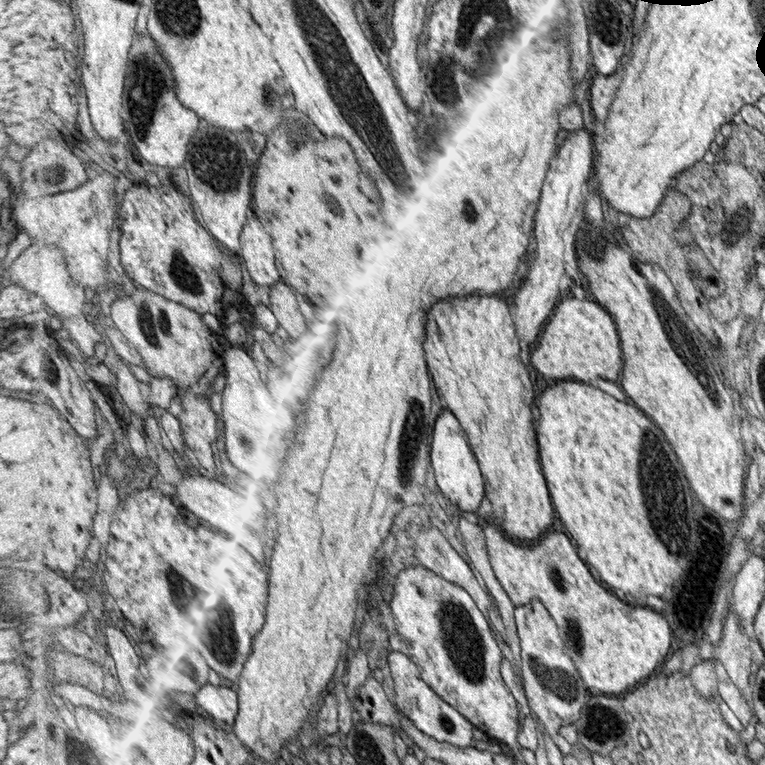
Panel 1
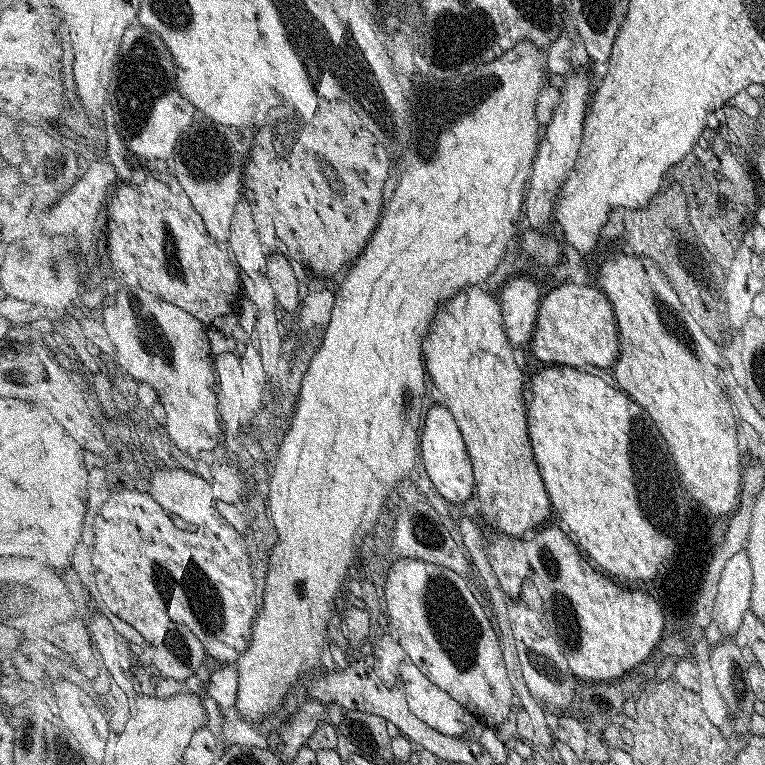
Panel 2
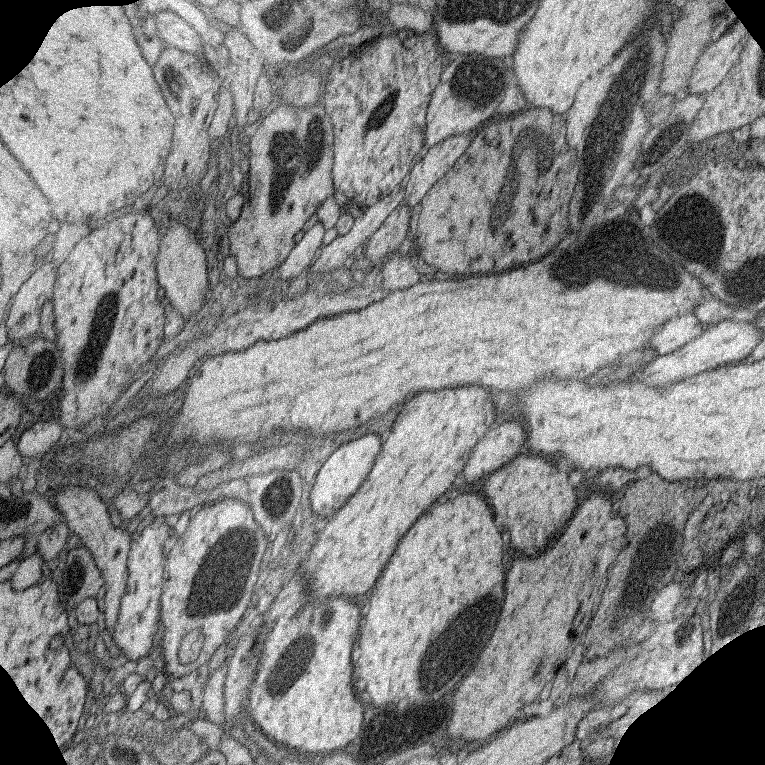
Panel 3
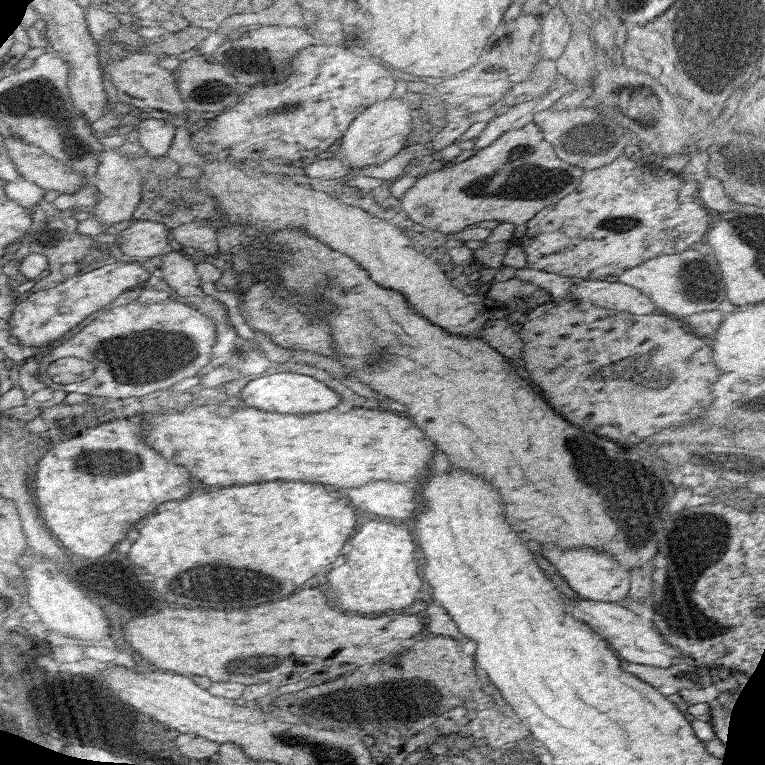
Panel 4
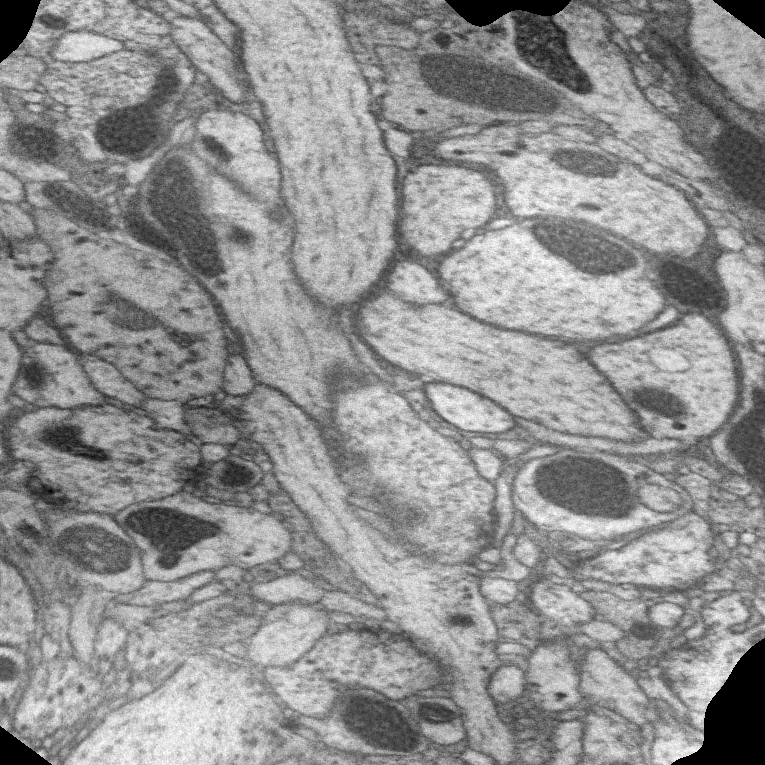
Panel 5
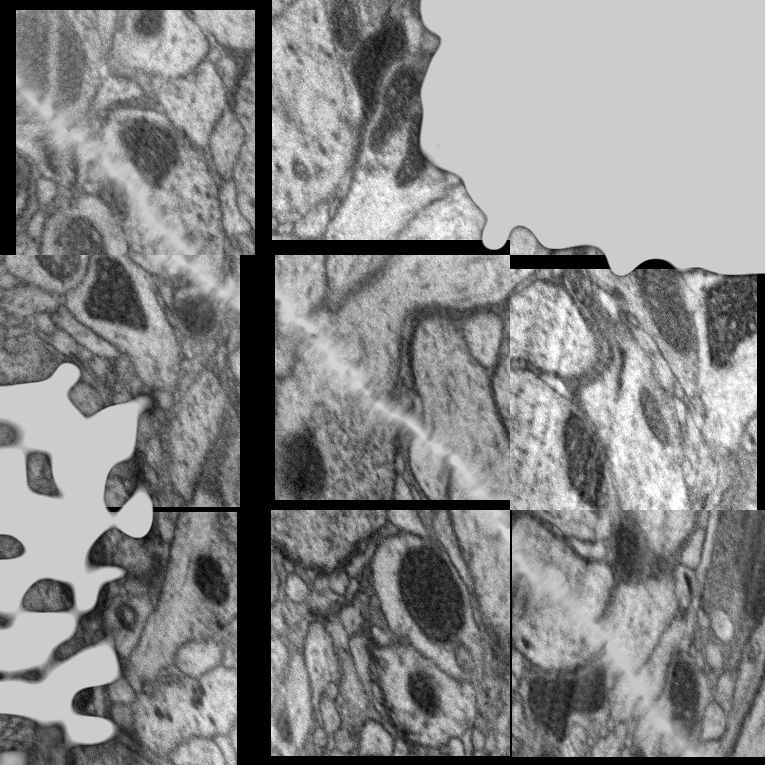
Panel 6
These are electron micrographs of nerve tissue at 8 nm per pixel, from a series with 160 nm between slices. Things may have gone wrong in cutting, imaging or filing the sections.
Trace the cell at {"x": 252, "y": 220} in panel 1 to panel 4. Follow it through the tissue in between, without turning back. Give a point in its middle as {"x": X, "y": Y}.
{"x": 607, "y": 295}

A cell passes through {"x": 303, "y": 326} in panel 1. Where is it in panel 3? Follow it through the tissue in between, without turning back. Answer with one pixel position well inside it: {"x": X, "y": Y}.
{"x": 386, "y": 242}

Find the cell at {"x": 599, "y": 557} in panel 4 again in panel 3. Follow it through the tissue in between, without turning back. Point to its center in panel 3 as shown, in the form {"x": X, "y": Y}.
{"x": 682, "y": 331}

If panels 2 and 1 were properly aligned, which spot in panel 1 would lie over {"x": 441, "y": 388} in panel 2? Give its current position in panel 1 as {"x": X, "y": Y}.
{"x": 440, "y": 396}

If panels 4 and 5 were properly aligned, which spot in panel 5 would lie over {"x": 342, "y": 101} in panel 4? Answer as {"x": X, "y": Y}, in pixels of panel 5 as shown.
{"x": 329, "y": 662}

